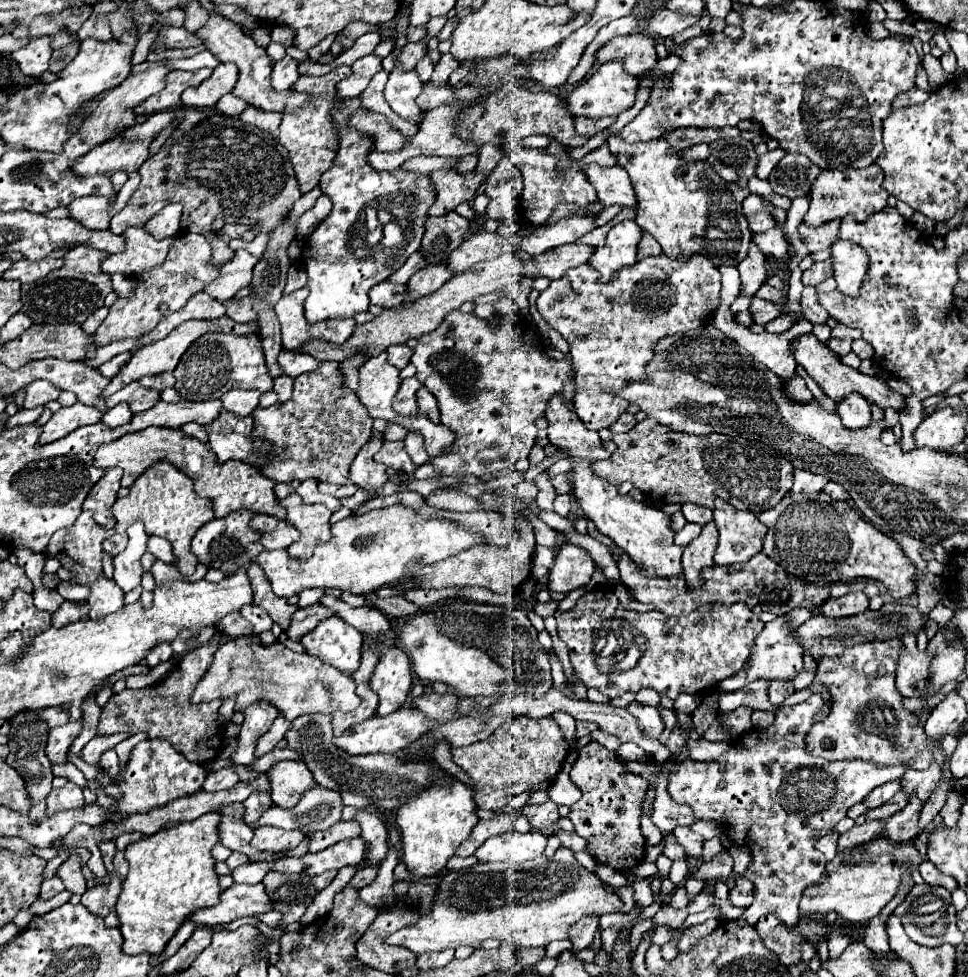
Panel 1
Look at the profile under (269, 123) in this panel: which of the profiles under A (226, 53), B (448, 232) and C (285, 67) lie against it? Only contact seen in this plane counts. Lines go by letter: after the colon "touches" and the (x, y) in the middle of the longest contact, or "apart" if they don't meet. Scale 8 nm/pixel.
A: touches (264, 110)
B: apart
C: apart

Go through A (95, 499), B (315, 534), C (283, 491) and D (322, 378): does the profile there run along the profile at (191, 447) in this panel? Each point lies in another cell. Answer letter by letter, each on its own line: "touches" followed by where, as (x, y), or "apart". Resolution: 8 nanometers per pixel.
A: touches (120, 469)
B: touches (283, 508)
C: touches (275, 493)
D: touches (267, 476)

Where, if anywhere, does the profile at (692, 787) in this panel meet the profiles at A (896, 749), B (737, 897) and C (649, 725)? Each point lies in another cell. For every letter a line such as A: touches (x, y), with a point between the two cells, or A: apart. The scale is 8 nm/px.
A: touches (848, 758)
B: touches (753, 888)
C: apart

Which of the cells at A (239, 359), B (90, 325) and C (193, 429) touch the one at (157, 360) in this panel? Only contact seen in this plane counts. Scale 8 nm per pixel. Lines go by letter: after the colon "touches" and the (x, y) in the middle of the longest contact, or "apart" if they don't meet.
A: touches (212, 332)
B: apart
C: apart

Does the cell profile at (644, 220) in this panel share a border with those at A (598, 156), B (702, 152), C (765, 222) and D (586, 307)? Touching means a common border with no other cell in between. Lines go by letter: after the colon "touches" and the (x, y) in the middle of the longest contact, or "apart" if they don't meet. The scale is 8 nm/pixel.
A: touches (611, 152)
B: touches (690, 160)
C: touches (744, 214)
D: touches (690, 256)

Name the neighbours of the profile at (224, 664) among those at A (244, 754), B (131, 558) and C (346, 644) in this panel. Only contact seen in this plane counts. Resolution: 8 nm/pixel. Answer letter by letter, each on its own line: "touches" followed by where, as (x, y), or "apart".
A: touches (261, 701)
B: apart
C: touches (326, 662)

